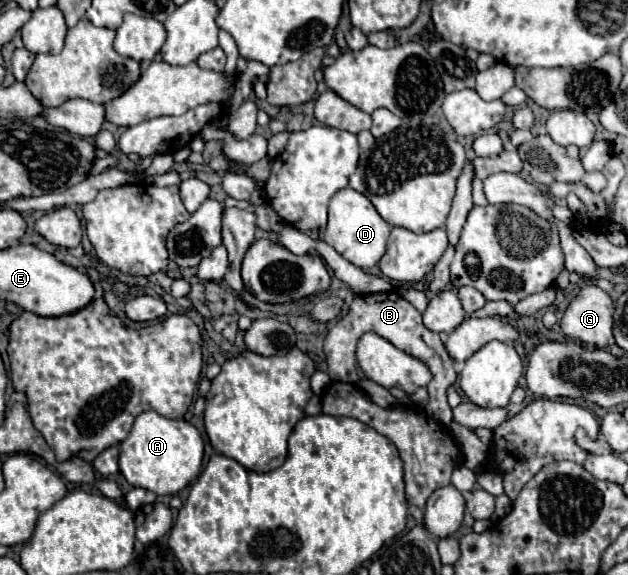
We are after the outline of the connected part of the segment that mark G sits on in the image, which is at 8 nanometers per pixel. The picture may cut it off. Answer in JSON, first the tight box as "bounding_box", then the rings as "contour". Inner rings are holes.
{"bounding_box":[560,284,612,348],"contour":[[[588,284],[570,300],[560,320],[562,334],[586,348],[606,348],[612,336],[612,312],[612,298],[596,284]]]}

